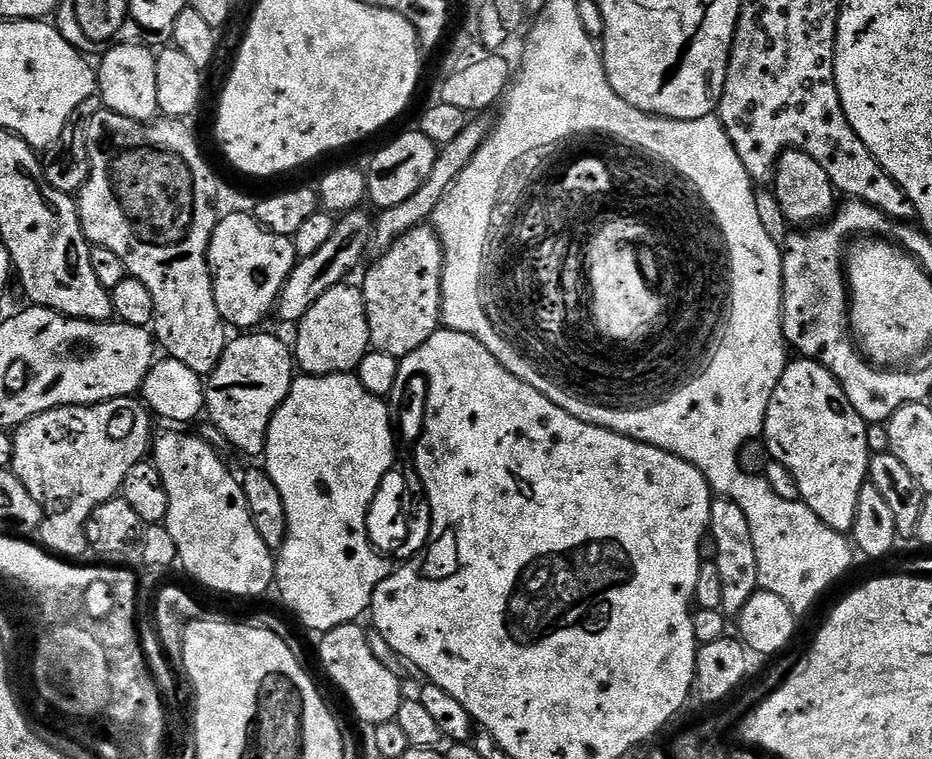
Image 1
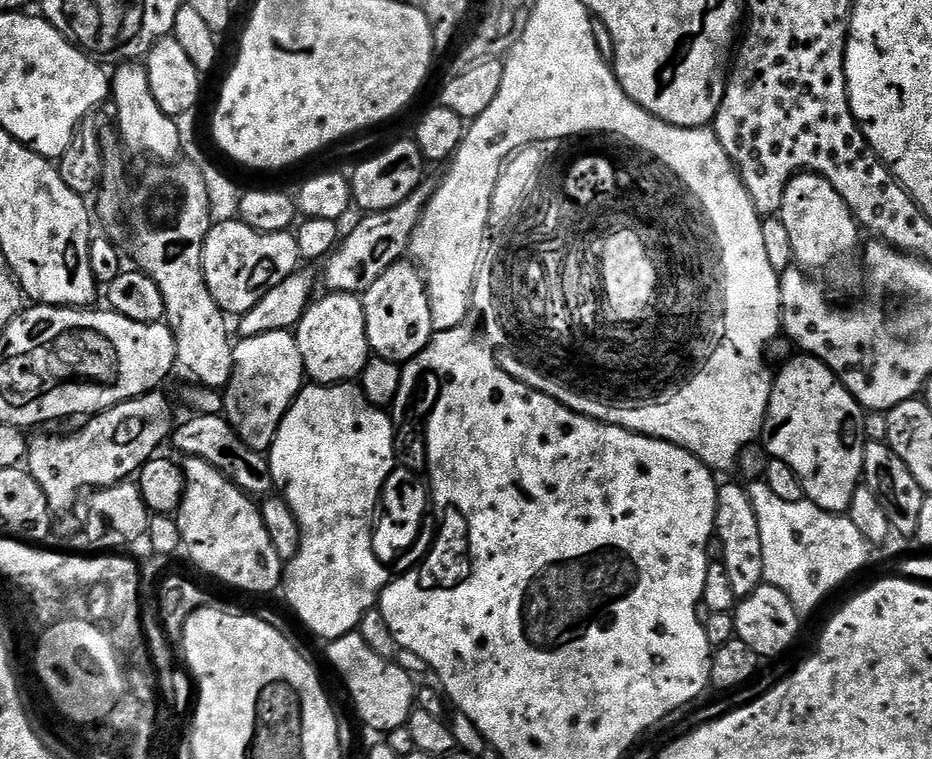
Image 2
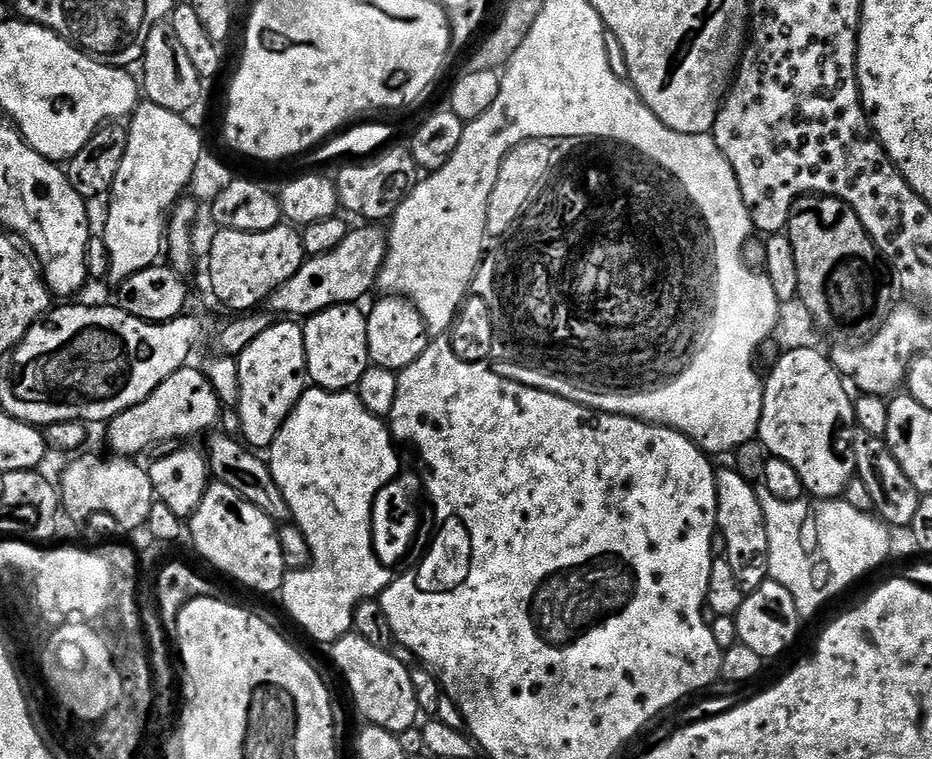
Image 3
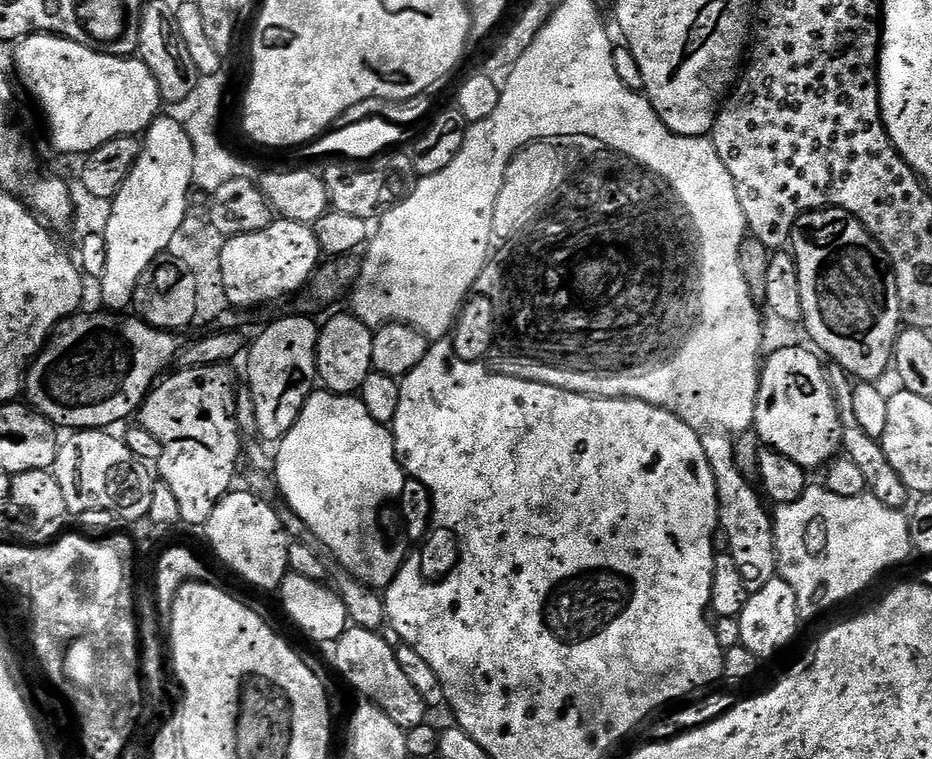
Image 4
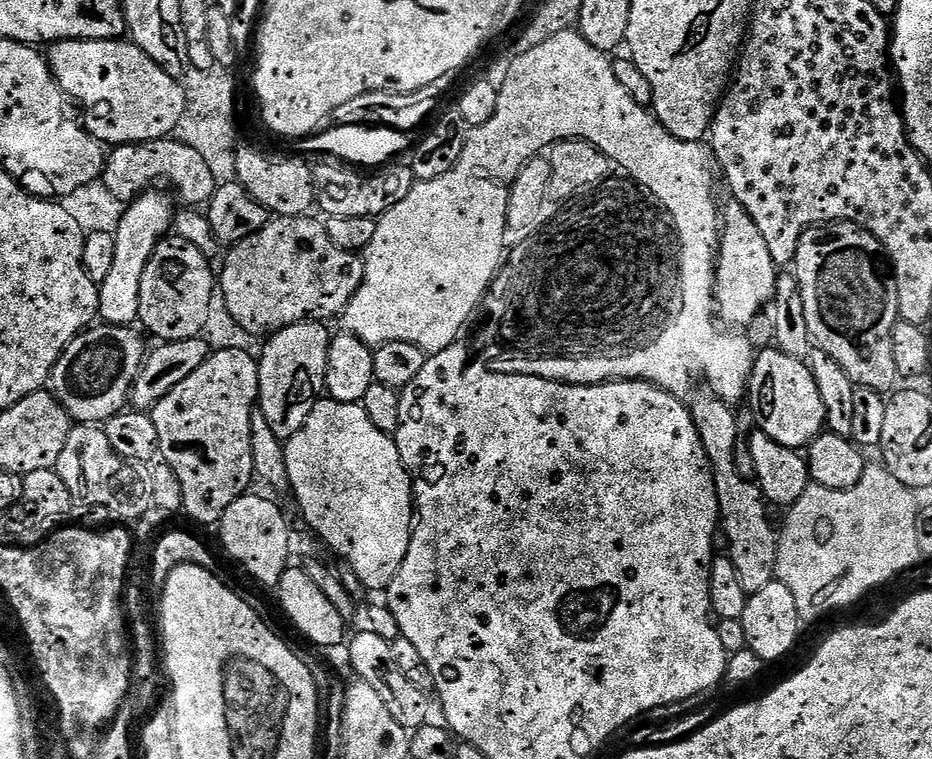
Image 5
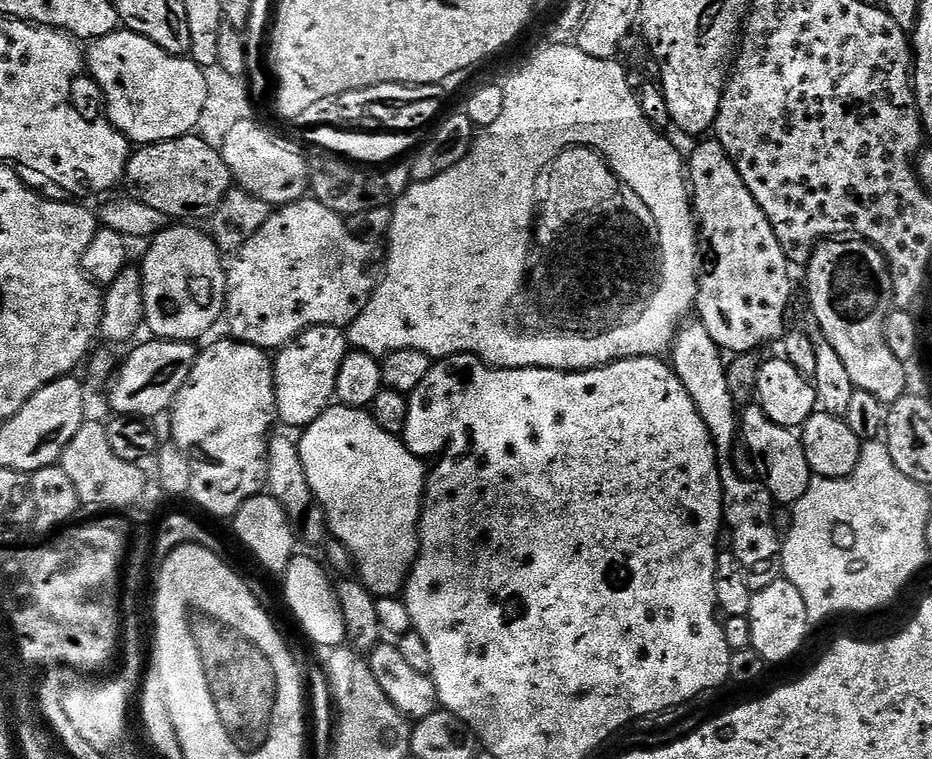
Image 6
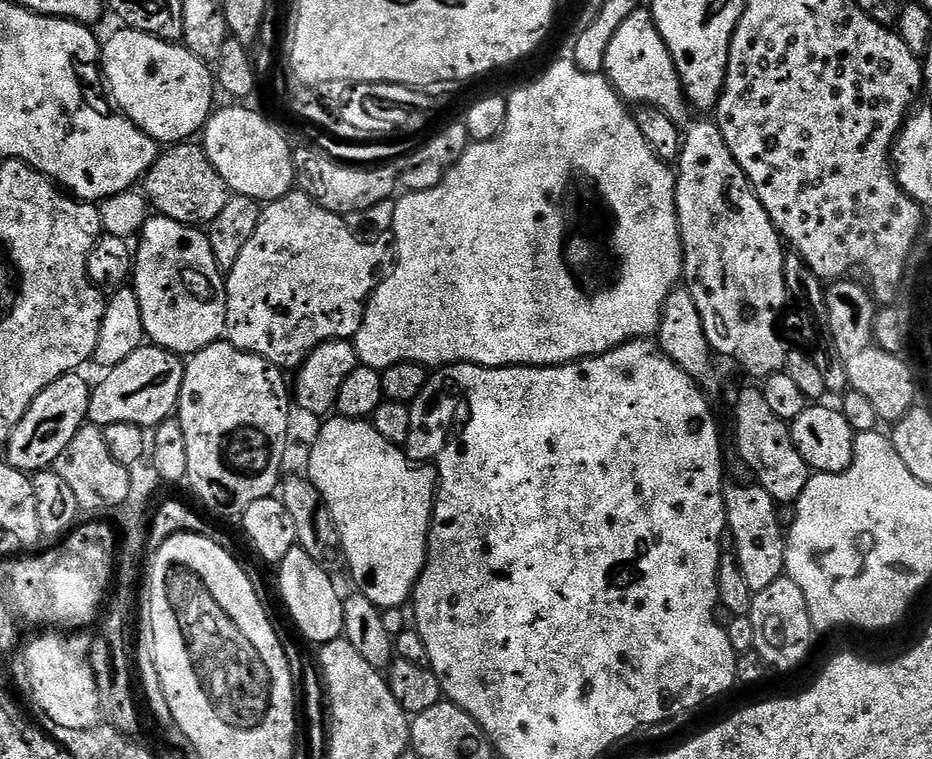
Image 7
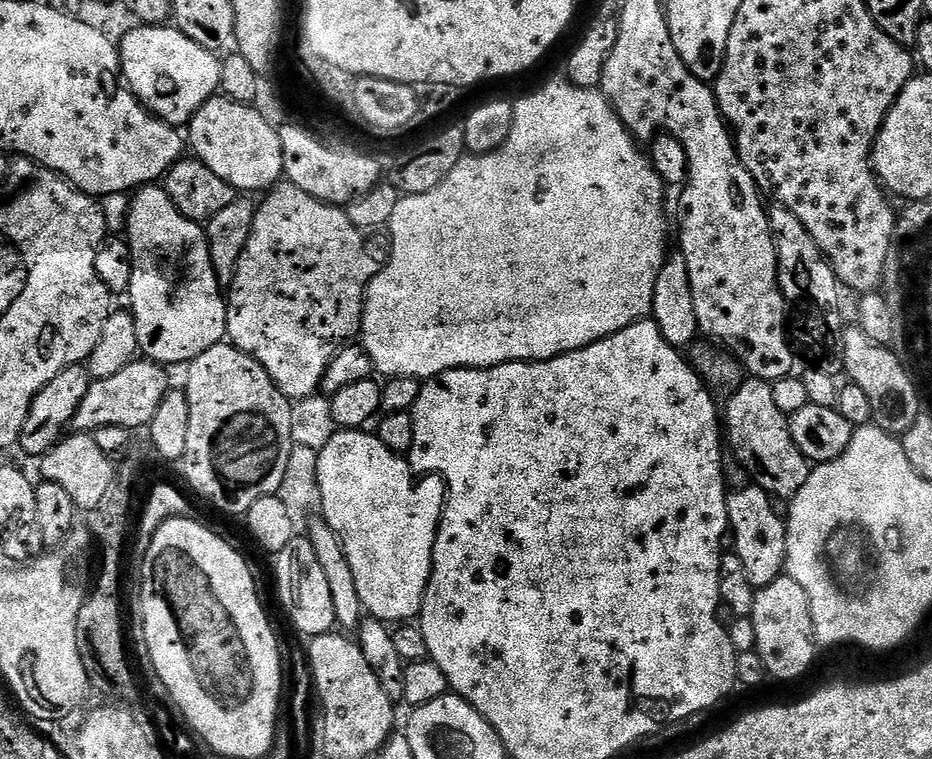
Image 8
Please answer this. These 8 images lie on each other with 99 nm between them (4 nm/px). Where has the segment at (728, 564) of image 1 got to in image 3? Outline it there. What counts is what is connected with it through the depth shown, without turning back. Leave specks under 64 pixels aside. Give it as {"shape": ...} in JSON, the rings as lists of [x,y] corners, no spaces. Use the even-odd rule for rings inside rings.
{"shape":[[[728,466],[728,469],[716,473],[716,526],[719,539],[724,539],[723,555],[730,562],[735,576],[738,578],[738,586],[742,586],[745,594],[758,590],[762,582],[769,579],[768,575],[768,551],[770,542],[766,534],[766,518],[762,514],[762,502],[758,502],[756,493],[757,485],[746,482],[742,474],[738,474],[735,467]]]}

